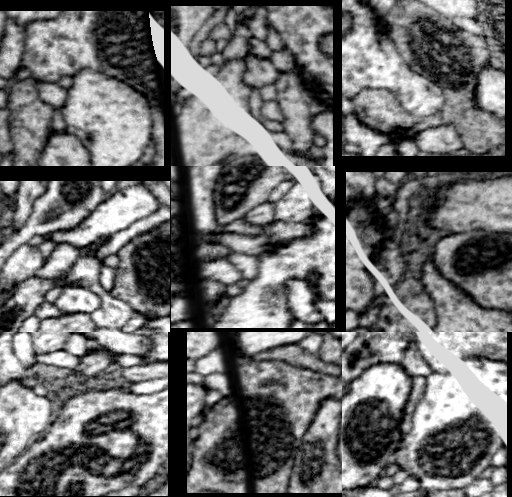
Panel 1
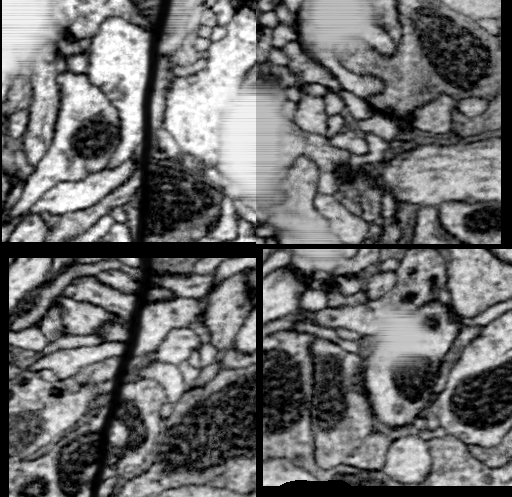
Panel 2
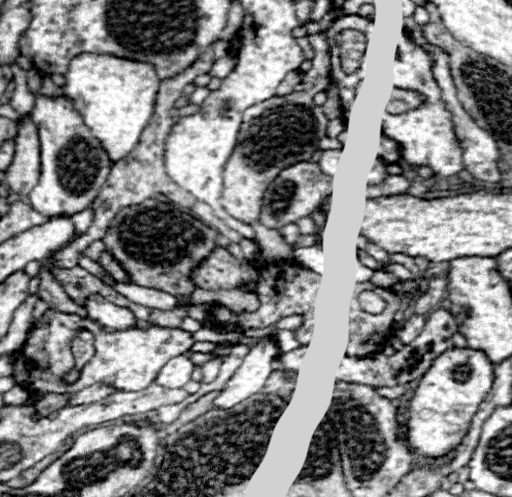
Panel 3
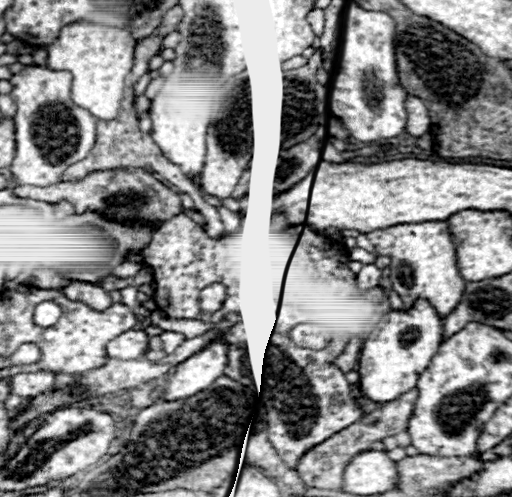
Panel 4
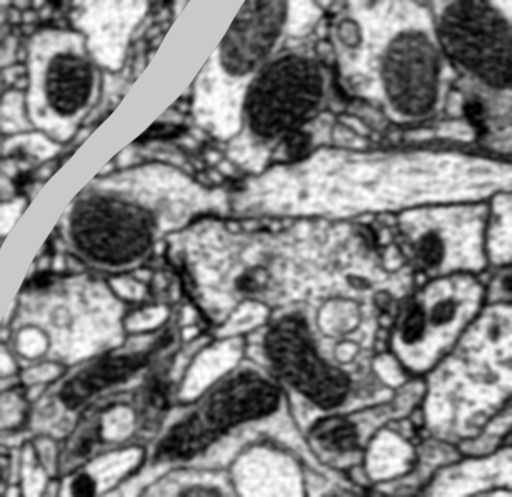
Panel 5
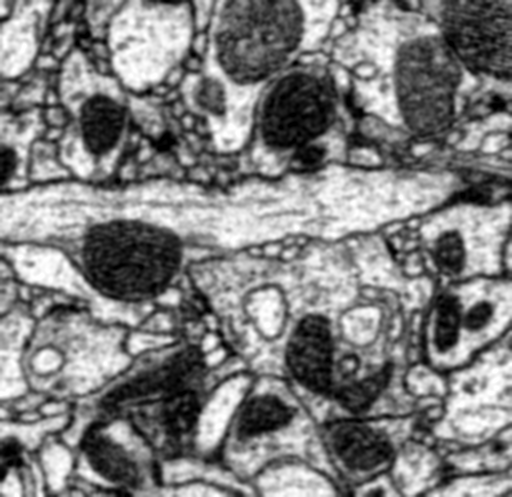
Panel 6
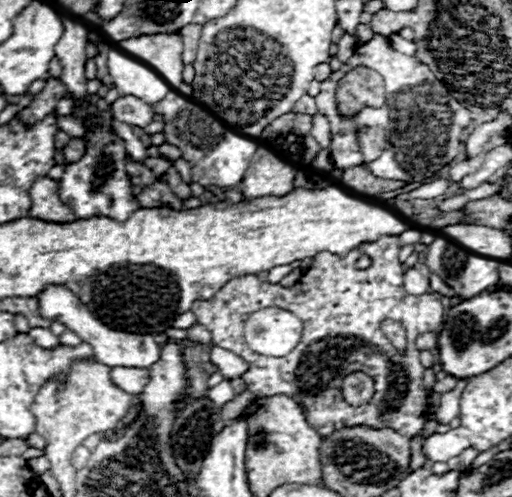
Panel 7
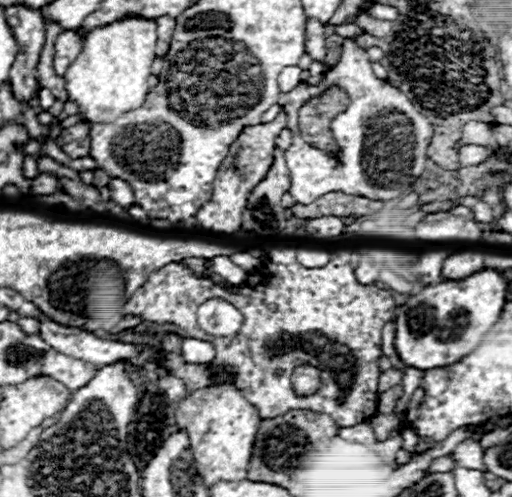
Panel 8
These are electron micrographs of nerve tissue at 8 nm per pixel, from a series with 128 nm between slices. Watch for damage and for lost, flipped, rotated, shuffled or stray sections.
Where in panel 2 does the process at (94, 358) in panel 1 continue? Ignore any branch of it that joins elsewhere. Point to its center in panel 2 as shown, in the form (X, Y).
(107, 369)

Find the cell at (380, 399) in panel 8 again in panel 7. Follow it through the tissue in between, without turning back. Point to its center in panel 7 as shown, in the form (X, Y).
(443, 384)

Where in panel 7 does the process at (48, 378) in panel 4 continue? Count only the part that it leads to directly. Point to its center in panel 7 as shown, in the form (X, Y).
(12, 448)

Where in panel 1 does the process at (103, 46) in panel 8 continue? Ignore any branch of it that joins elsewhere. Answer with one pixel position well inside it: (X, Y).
(111, 119)

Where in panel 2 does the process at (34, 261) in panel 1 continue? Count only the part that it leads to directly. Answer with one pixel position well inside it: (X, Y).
(30, 268)

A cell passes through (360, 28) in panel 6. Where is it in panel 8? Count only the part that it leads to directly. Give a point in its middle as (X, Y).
(382, 157)

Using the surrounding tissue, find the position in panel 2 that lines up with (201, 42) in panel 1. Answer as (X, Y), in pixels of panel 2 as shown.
(211, 10)

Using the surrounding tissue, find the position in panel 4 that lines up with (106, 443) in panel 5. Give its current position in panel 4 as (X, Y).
(68, 456)

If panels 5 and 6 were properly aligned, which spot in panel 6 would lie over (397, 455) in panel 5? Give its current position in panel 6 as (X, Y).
(425, 470)

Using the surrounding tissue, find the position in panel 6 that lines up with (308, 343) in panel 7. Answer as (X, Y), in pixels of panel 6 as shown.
(301, 316)

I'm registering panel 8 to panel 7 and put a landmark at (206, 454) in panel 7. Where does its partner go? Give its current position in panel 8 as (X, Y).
(150, 453)

